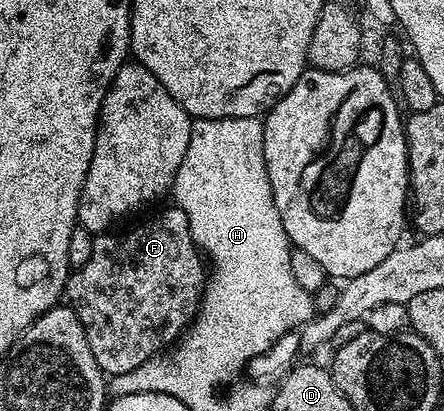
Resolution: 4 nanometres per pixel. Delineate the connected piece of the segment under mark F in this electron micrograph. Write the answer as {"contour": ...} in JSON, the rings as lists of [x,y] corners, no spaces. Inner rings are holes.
{"contour":[[[176,204],[170,205],[170,210],[161,210],[154,218],[149,218],[146,222],[141,222],[138,226],[133,226],[130,230],[125,230],[122,234],[113,234],[114,232],[101,232],[93,239],[91,248],[91,260],[83,264],[70,273],[69,279],[65,281],[64,297],[67,299],[67,305],[73,309],[75,316],[83,324],[83,332],[87,336],[87,344],[91,344],[91,356],[99,364],[102,374],[112,376],[131,372],[133,368],[139,368],[147,360],[151,360],[156,354],[168,351],[189,328],[197,314],[197,306],[201,302],[201,296],[205,293],[207,285],[207,262],[200,250],[197,248],[197,241],[191,236],[191,224],[187,224],[187,212],[180,210]]]}

